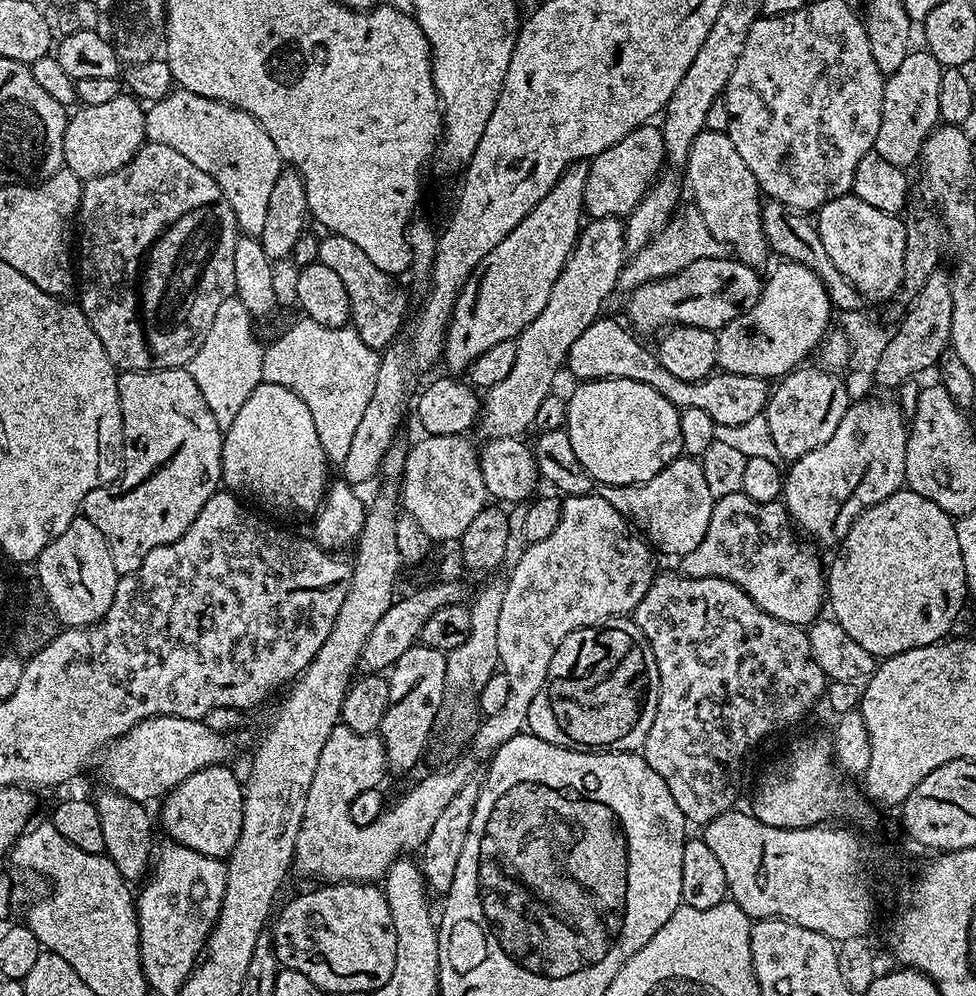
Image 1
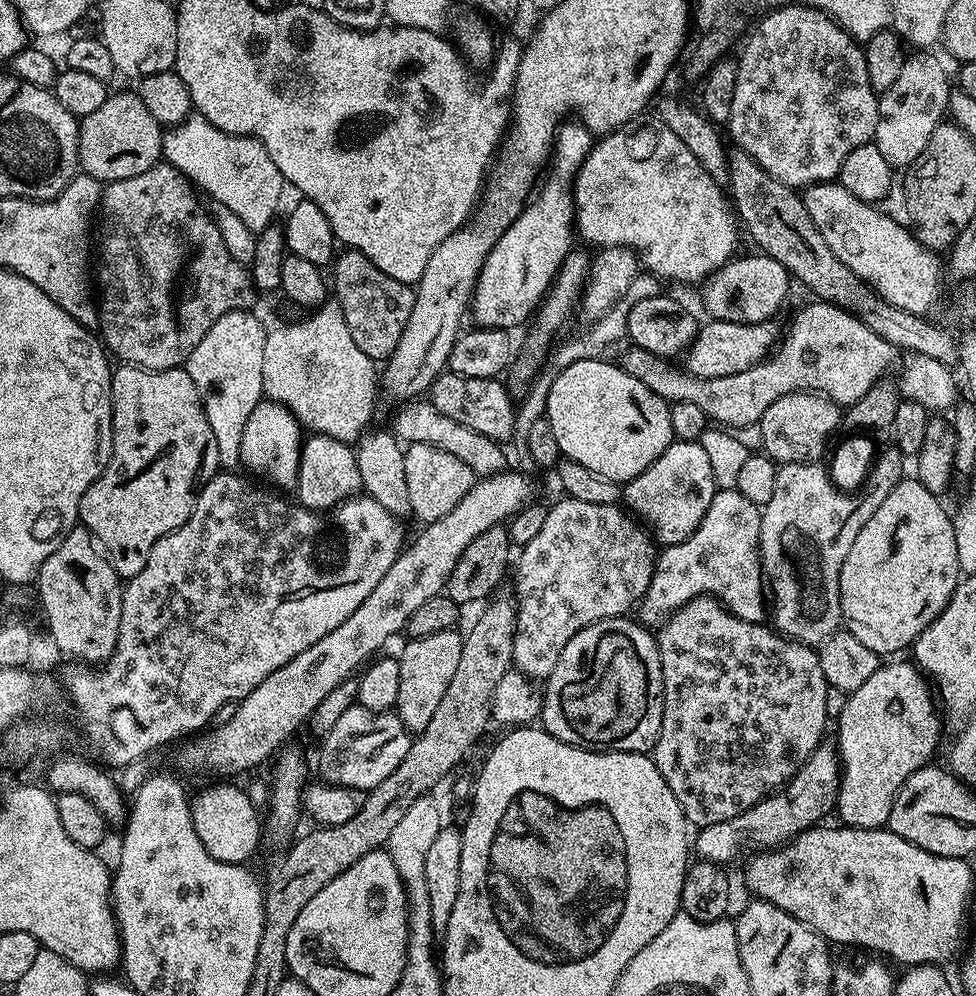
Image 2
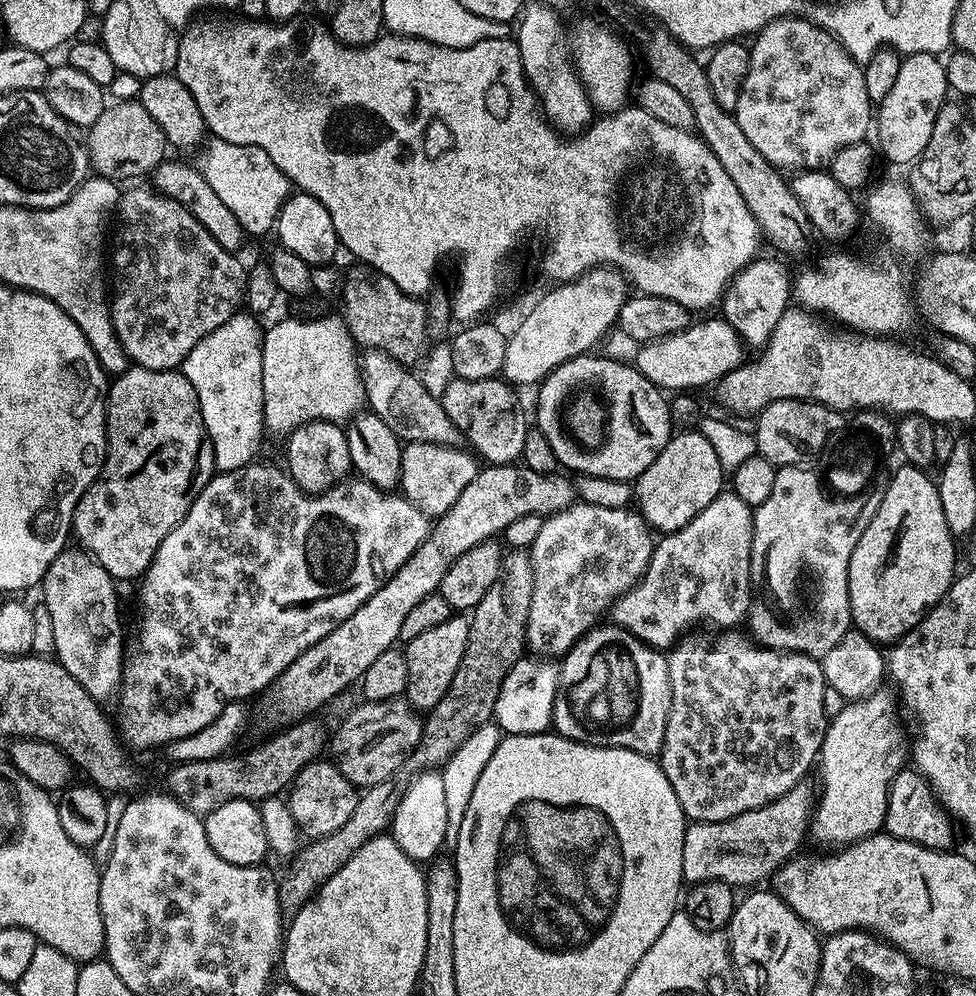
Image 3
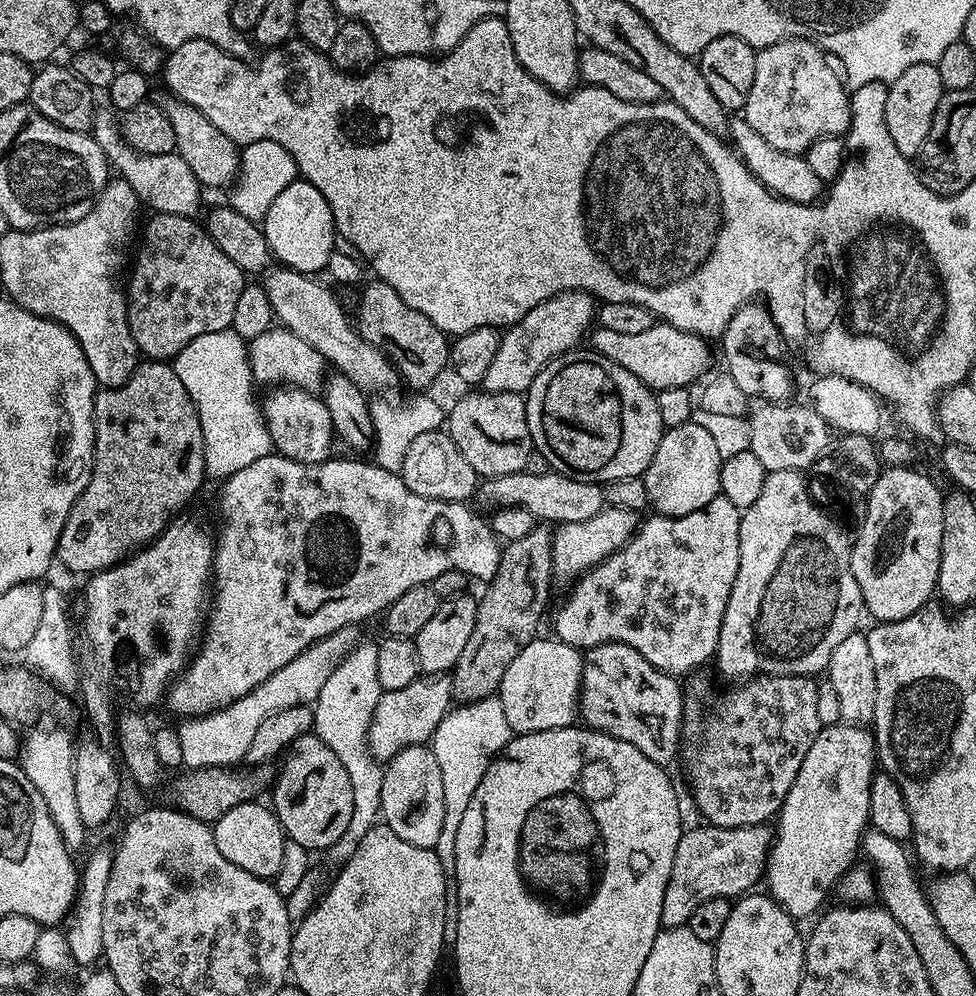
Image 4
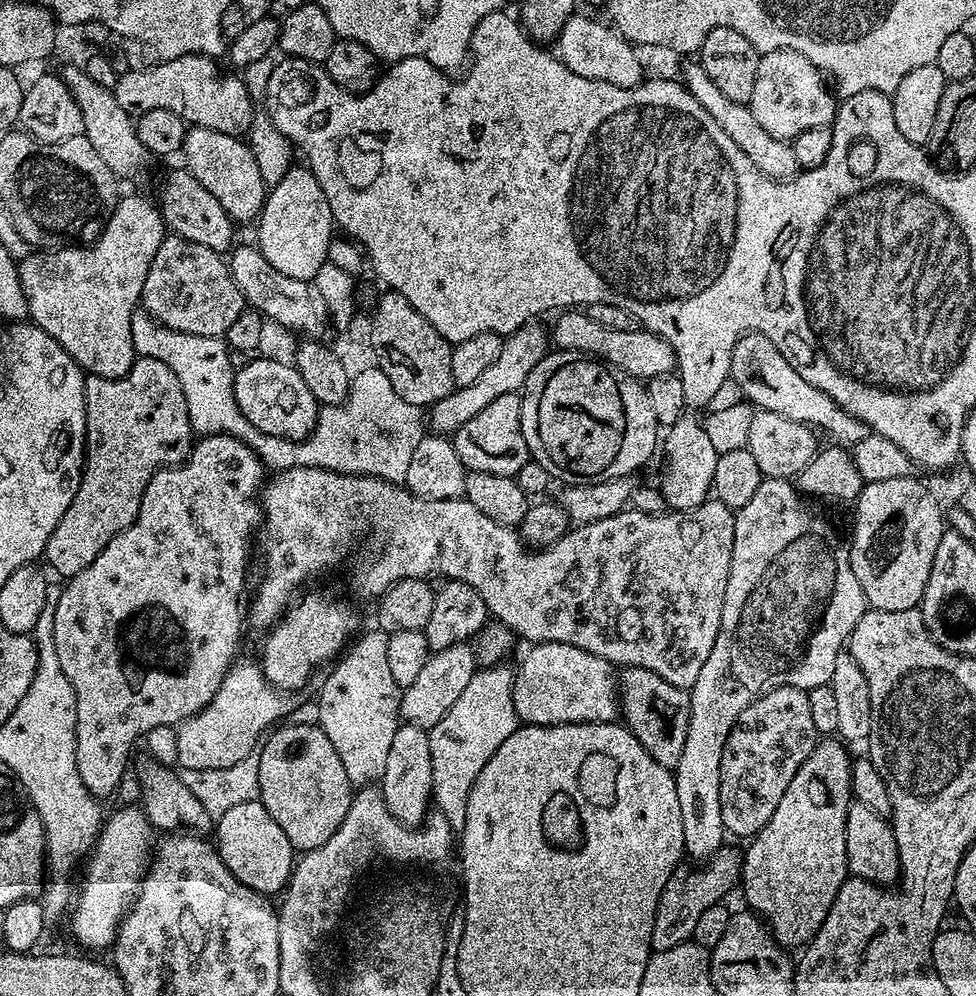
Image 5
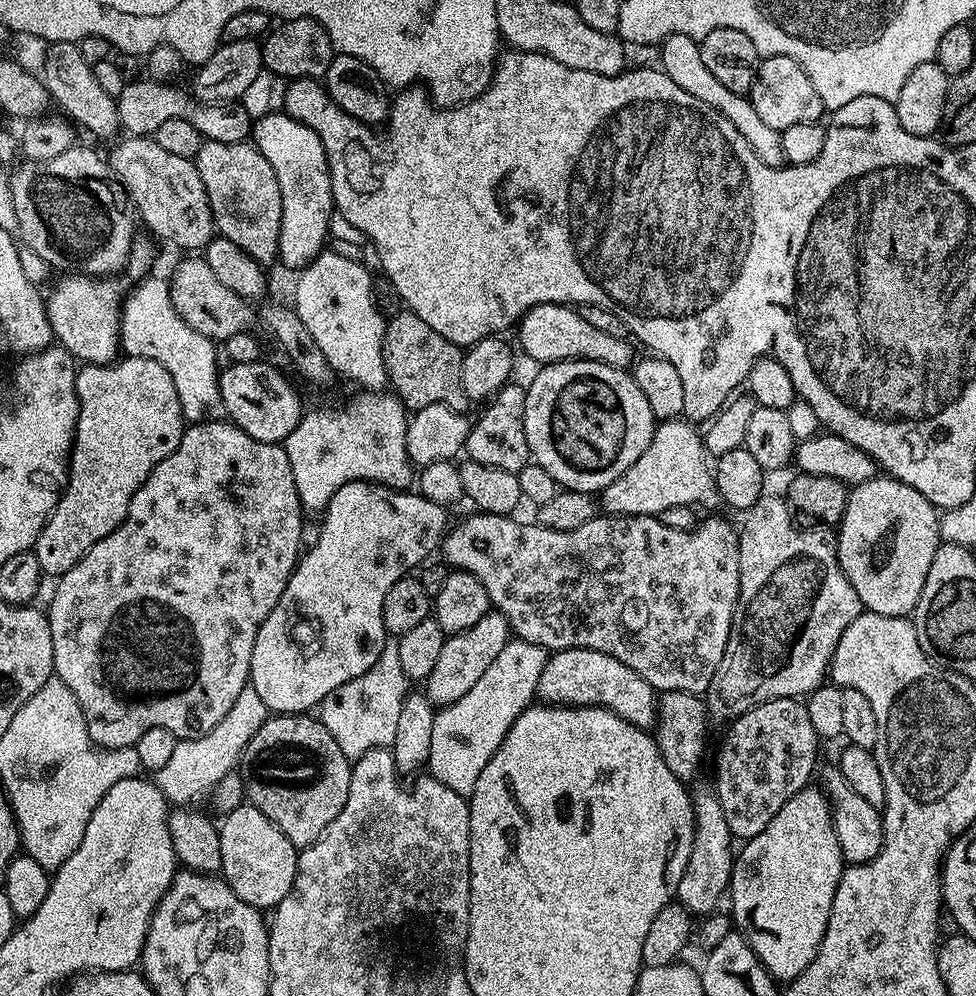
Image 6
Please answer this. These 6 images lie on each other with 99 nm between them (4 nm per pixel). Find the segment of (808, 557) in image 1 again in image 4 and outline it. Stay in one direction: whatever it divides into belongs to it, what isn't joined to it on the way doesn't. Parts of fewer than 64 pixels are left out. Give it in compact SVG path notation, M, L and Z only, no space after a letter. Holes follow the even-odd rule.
M721 495L713 498L705 508L682 517L650 515L651 517L645 524L643 521L637 527L636 532L626 542L626 546L622 546L612 556L608 556L602 563L591 568L589 572L584 573L573 583L576 585L573 586L572 593L561 602L560 609L556 612L557 633L555 632L555 635L559 641L579 650L587 650L603 644L625 644L638 650L638 654L642 654L642 658L646 658L646 662L650 662L650 666L662 670L667 676L677 678L684 678L691 668L696 668L699 664L706 663L707 660L709 663L716 655L722 618L726 614L726 602L730 598L730 590L734 586L734 578L738 574L738 534L740 533L741 515L741 509L736 508L734 502L730 502Z

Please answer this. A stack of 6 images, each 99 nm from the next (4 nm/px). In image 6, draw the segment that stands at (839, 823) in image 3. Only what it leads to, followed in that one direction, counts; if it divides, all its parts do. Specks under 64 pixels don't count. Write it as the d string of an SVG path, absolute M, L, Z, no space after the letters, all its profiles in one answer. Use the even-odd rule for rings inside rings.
M807 786L794 794L778 810L769 825L743 846L745 848L741 852L739 849L735 853L732 877L726 893L727 903L732 903L730 915L733 925L748 941L748 945L773 980L797 980L802 970L806 970L806 966L810 966L810 962L818 954L818 946L826 934L830 906L834 902L834 890L846 867L844 855L838 846L838 834L834 834L832 805L819 787Z

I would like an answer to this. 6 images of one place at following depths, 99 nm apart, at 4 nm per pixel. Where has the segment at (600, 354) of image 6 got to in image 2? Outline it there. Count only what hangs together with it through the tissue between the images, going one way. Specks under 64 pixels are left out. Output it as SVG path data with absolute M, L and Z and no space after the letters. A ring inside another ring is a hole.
M709 319L707 323L696 333L694 342L686 350L687 371L698 378L722 378L726 374L750 370L750 366L767 358L778 343L778 332L776 336L772 320L763 320L760 324L735 324L729 320Z

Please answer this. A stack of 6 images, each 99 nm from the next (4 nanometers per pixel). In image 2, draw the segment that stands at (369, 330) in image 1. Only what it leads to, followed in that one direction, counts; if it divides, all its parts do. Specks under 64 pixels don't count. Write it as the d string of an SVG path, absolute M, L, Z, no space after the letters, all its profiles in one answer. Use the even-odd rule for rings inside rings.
M351 250L341 251L333 259L330 271L331 291L341 304L347 329L355 345L372 361L387 361L394 346L398 346L398 338L402 338L402 330L406 330L406 322L410 322L410 310L414 310L416 297L413 285L398 282L398 278L390 278L390 274L382 274L382 270L378 270L370 258Z

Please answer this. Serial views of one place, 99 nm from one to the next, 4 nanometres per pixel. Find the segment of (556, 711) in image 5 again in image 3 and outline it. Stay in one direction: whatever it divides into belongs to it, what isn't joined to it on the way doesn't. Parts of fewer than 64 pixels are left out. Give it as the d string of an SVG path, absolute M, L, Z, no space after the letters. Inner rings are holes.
M521 657L503 679L493 719L505 735L528 736L530 733L545 732L551 727L553 704L556 702L556 692L559 688L560 668L557 663L543 659Z

